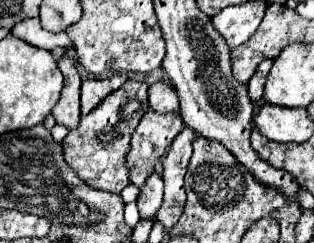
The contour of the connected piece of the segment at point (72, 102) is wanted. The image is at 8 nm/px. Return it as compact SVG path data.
M61 55L59 61L57 61L63 77L65 77L65 83L63 83L63 91L61 91L61 97L59 101L55 103L53 107L53 117L57 123L69 127L69 129L75 129L79 125L79 91L81 91L81 77L79 77L79 71L75 67L75 61L67 55Z

